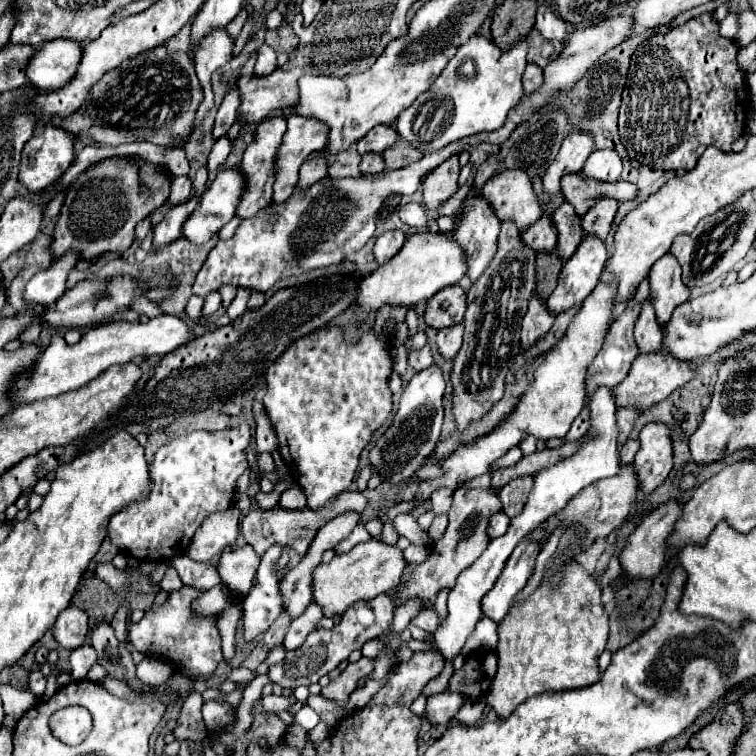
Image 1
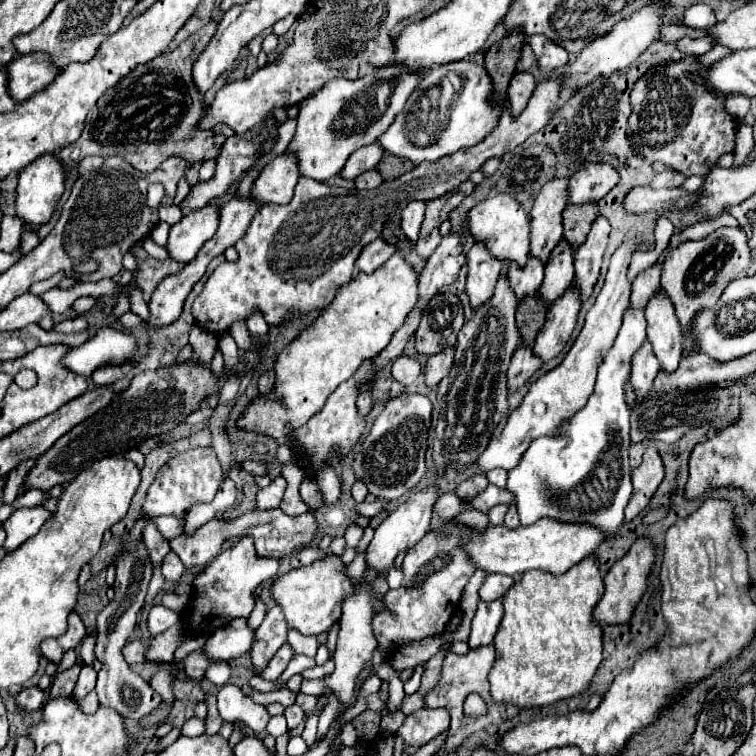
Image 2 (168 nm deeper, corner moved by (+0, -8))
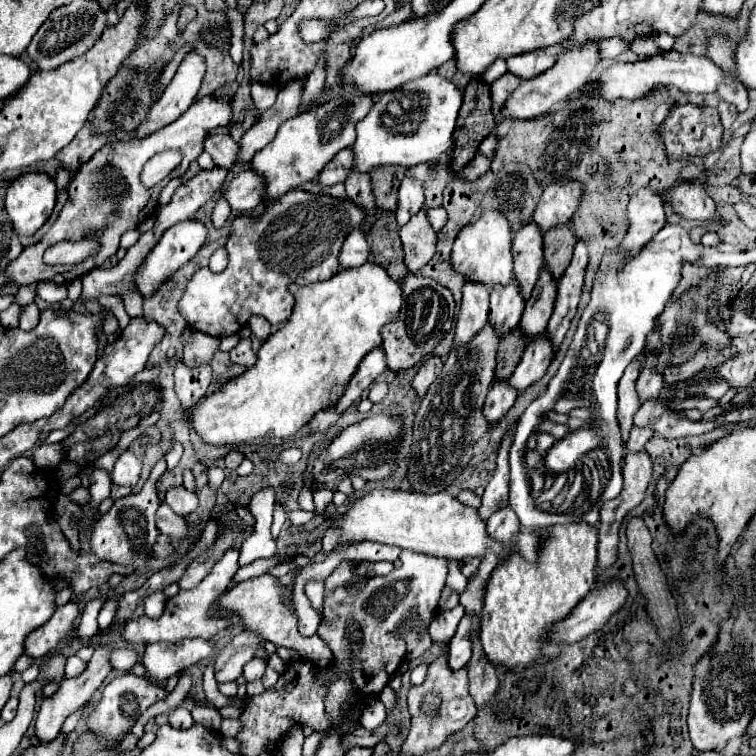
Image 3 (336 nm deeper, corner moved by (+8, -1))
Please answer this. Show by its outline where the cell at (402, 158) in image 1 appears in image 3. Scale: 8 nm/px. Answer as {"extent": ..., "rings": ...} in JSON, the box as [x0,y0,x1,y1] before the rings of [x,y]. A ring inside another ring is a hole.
{"extent":[370,166,404,210],"rings":[[[382,166],[380,170],[372,170],[370,178],[374,186],[376,206],[382,210],[396,210],[398,186],[404,180],[404,168],[402,166]]]}

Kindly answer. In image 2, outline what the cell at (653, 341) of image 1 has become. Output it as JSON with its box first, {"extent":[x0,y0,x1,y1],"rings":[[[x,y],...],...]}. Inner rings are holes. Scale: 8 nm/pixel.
{"extent":[632,341,658,405],"rings":[[[648,341],[640,347],[640,353],[636,353],[636,357],[632,359],[632,387],[636,393],[636,405],[644,403],[646,399],[650,399],[650,391],[654,387],[654,379],[658,375],[658,361],[652,353],[652,347],[648,345]]]}

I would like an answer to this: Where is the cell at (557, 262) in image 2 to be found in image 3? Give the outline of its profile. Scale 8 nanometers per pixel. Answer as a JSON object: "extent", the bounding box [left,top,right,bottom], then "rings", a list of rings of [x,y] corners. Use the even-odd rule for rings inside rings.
{"extent":[520,270,558,338],"rings":[[[542,270],[532,290],[532,296],[526,300],[526,308],[520,320],[520,328],[524,330],[526,338],[534,338],[546,330],[554,310],[556,292],[558,292],[558,282],[552,278],[552,274]]]}

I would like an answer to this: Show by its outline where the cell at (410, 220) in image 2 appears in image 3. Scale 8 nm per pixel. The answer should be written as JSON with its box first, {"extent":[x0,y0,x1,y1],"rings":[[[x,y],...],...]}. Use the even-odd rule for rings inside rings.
{"extent":[396,178,424,226],"rings":[[[404,178],[398,190],[398,208],[396,208],[398,226],[404,226],[422,208],[424,208],[422,182],[414,178]]]}

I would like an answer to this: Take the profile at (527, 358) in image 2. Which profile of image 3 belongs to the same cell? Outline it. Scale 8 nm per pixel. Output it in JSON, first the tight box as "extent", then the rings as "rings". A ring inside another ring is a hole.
{"extent":[484,382,518,424],"rings":[[[492,382],[484,402],[486,420],[490,424],[496,424],[508,412],[508,408],[516,402],[516,398],[518,398],[518,392],[512,390],[508,382]]]}

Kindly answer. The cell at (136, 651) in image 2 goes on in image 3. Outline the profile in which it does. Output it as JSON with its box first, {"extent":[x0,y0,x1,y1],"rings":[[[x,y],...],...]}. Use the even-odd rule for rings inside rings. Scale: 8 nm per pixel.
{"extent":[36,644,114,742],"rings":[[[98,644],[98,646],[94,648],[92,660],[88,662],[88,668],[86,668],[78,678],[62,680],[62,682],[60,682],[60,688],[56,690],[56,694],[52,694],[50,698],[44,698],[44,702],[42,702],[42,706],[40,706],[40,712],[38,712],[38,720],[36,720],[36,736],[38,736],[40,740],[46,740],[46,742],[54,740],[54,738],[58,736],[58,732],[60,732],[64,720],[66,720],[72,712],[76,712],[82,704],[86,704],[86,702],[92,698],[92,694],[100,688],[100,684],[104,682],[104,678],[106,678],[106,676],[110,674],[110,670],[112,670],[112,666],[110,666],[110,654],[112,654],[112,650],[114,650],[114,648],[112,648],[110,644]]]}

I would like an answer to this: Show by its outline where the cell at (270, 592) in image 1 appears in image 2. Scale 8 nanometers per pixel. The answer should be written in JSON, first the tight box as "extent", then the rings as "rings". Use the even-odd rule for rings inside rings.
{"extent":[202,619,254,661],"rings":[[[236,619],[224,625],[220,631],[216,629],[204,643],[202,653],[210,661],[232,661],[248,653],[248,645],[252,645],[254,631],[248,629],[246,619]]]}

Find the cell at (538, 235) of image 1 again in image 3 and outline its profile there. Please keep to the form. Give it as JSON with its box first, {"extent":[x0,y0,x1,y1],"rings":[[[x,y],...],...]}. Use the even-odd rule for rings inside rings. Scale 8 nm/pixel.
{"extent":[488,280,524,336],"rings":[[[512,280],[508,286],[492,288],[488,318],[496,326],[500,336],[518,326],[522,310],[524,310],[524,298],[520,294],[520,286],[516,286],[516,280]]]}

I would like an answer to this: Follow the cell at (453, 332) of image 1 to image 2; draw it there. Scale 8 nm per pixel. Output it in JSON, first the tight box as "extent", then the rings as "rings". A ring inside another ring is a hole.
{"extent":[426,349,454,389],"rings":[[[446,349],[444,353],[438,353],[436,357],[430,357],[426,363],[426,385],[432,389],[436,387],[452,369],[454,363],[454,349]]]}

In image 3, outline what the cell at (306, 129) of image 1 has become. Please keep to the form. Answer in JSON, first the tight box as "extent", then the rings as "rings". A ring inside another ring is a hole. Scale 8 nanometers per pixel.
{"extent":[224,170,264,212],"rings":[[[242,170],[226,188],[224,196],[228,198],[232,210],[250,212],[264,200],[264,178],[254,170]]]}

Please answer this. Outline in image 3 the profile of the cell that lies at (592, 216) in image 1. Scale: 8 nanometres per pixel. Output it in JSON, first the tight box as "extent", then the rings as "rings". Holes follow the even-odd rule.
{"extent":[546,242,588,348],"rings":[[[578,242],[574,248],[572,262],[566,268],[566,274],[558,280],[556,306],[554,306],[554,314],[552,314],[548,328],[546,328],[550,340],[554,342],[554,348],[560,346],[564,334],[568,332],[570,320],[576,314],[576,306],[578,306],[580,292],[584,286],[586,266],[588,266],[588,246],[584,246],[584,242]]]}

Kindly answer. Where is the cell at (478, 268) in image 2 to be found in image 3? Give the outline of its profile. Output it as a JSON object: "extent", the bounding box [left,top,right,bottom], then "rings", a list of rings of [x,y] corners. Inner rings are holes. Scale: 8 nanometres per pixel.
{"extent":[454,282,490,346],"rings":[[[464,282],[460,314],[456,318],[456,340],[454,340],[456,346],[472,340],[472,336],[488,322],[488,294],[490,294],[488,286],[480,286],[480,282]]]}

